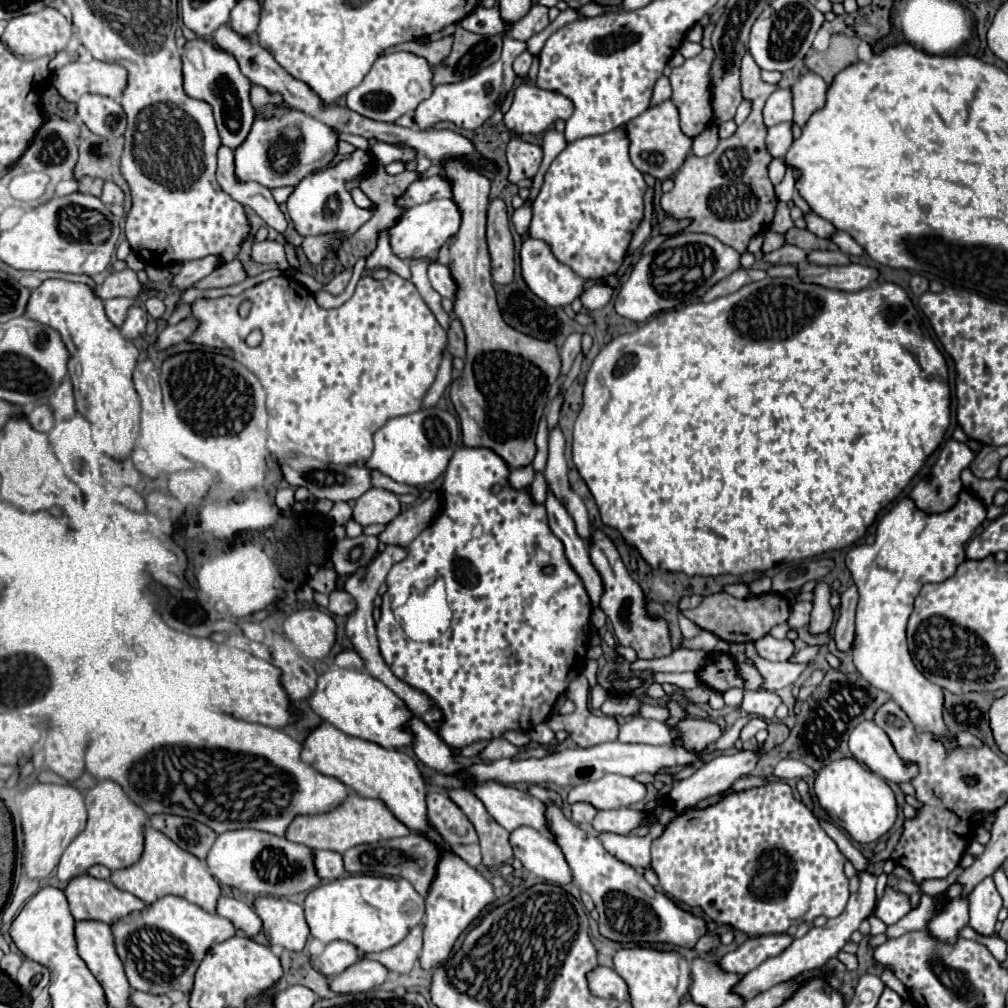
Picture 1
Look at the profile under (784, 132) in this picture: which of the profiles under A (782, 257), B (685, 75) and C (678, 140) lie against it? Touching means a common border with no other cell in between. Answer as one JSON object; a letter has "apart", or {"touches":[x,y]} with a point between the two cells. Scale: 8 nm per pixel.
{"A":"apart","B":"apart","C":"apart"}

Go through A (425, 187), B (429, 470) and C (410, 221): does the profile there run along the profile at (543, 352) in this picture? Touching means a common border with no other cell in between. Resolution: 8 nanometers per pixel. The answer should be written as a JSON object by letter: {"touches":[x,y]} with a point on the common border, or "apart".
{"A":{"touches":[451,184]},"B":{"touches":[459,427]},"C":{"touches":[456,231]}}

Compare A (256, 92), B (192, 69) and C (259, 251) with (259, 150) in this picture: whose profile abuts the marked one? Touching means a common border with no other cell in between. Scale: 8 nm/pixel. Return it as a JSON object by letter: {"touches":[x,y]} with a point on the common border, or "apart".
{"A":{"touches":[273,106]},"B":{"touches":[248,133]},"C":"apart"}

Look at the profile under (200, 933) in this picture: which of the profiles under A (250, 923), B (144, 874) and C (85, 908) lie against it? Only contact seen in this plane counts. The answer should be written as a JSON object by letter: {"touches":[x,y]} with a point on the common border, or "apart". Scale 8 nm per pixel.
{"A":{"touches":[229,921]},"B":{"touches":[185,899]},"C":{"touches":[129,913]}}

